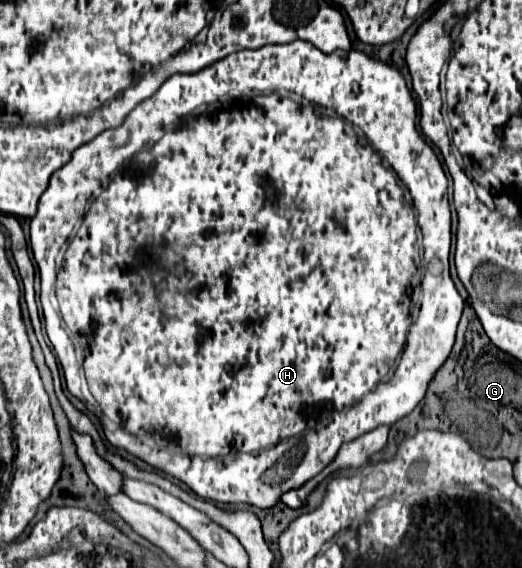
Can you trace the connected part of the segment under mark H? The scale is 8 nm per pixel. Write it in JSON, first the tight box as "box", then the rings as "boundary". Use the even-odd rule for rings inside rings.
{"box":[30,41,464,509],"boundary":[[[292,41],[292,43],[288,43],[288,45],[264,45],[264,47],[260,47],[260,49],[256,49],[256,51],[238,51],[238,52],[236,52],[236,53],[232,53],[232,54],[230,54],[230,55],[228,55],[228,57],[224,57],[224,59],[222,59],[222,61],[216,61],[216,63],[212,63],[212,65],[208,65],[208,67],[204,67],[204,71],[198,71],[198,73],[196,73],[196,75],[172,75],[172,79],[166,79],[166,81],[164,81],[164,87],[162,87],[162,89],[160,89],[160,91],[158,91],[158,93],[156,93],[156,95],[152,95],[152,99],[146,99],[146,101],[144,101],[144,103],[140,103],[140,105],[138,105],[138,107],[136,107],[136,111],[132,111],[132,115],[128,115],[128,119],[124,119],[124,123],[122,123],[122,125],[120,125],[120,127],[116,127],[116,129],[112,129],[112,131],[102,131],[102,133],[100,133],[100,135],[98,135],[98,137],[96,137],[96,139],[92,139],[92,143],[86,143],[86,145],[84,145],[84,147],[78,147],[78,149],[76,149],[76,151],[74,151],[74,155],[72,155],[72,159],[70,159],[70,163],[66,163],[66,165],[64,165],[64,167],[62,167],[62,169],[60,169],[60,171],[56,171],[56,175],[52,175],[52,179],[50,179],[50,185],[48,185],[48,191],[44,191],[44,195],[42,195],[42,197],[40,197],[40,203],[38,203],[38,213],[36,213],[36,215],[34,215],[34,217],[32,217],[32,223],[30,223],[30,247],[31,247],[31,249],[32,249],[32,252],[33,252],[33,255],[34,255],[34,259],[36,259],[36,263],[38,263],[38,267],[40,267],[40,277],[42,277],[42,307],[44,307],[44,327],[45,327],[45,331],[46,331],[46,334],[47,334],[47,336],[48,336],[48,339],[49,339],[49,341],[50,341],[50,343],[51,343],[51,345],[52,345],[52,347],[53,347],[53,352],[54,352],[54,355],[56,355],[56,359],[58,359],[58,361],[60,361],[60,365],[62,365],[62,369],[64,369],[64,377],[66,377],[66,387],[68,387],[68,391],[70,391],[70,393],[72,393],[72,395],[74,395],[74,397],[78,397],[78,399],[82,399],[82,371],[84,371],[84,377],[86,377],[86,383],[88,383],[88,391],[90,391],[90,395],[92,395],[92,399],[94,399],[94,403],[96,403],[96,405],[98,405],[98,411],[100,411],[100,417],[102,417],[102,421],[104,421],[104,423],[102,423],[102,427],[104,427],[104,435],[106,435],[106,439],[108,439],[108,443],[110,443],[110,445],[114,445],[114,447],[118,447],[118,449],[124,449],[124,451],[128,451],[128,453],[130,453],[130,455],[134,455],[134,457],[138,457],[138,459],[142,459],[142,461],[144,461],[144,463],[148,463],[148,465],[152,465],[152,467],[154,467],[154,469],[158,469],[158,471],[162,471],[162,473],[166,473],[166,475],[170,475],[170,477],[174,477],[174,479],[178,479],[178,481],[182,481],[182,483],[186,483],[186,485],[188,485],[188,487],[190,487],[190,489],[192,489],[192,491],[194,491],[194,493],[196,493],[196,495],[198,495],[198,497],[202,497],[202,499],[210,499],[210,501],[216,501],[216,503],[224,503],[224,505],[254,505],[254,507],[260,507],[260,509],[272,509],[272,507],[274,507],[274,505],[276,505],[276,503],[278,503],[278,501],[280,501],[280,497],[282,497],[282,493],[284,493],[284,491],[290,491],[290,489],[300,489],[300,487],[302,487],[302,485],[304,485],[304,483],[306,483],[306,481],[310,481],[310,479],[312,479],[312,477],[316,477],[316,475],[318,475],[318,473],[320,473],[320,471],[322,471],[322,469],[324,469],[324,467],[326,467],[326,465],[330,465],[330,463],[332,463],[332,459],[334,459],[334,457],[336,457],[336,453],[338,453],[338,449],[340,449],[340,445],[342,445],[342,443],[346,443],[346,441],[354,441],[354,439],[358,439],[358,437],[360,437],[360,435],[364,435],[364,433],[368,433],[368,431],[372,431],[372,429],[376,429],[376,427],[378,427],[378,425],[388,425],[388,427],[392,427],[392,425],[394,425],[394,423],[396,423],[396,421],[400,421],[400,419],[402,419],[402,417],[406,417],[406,415],[410,415],[410,413],[412,413],[412,411],[414,411],[414,409],[416,409],[416,405],[418,405],[418,403],[420,403],[420,401],[422,401],[422,399],[424,399],[424,395],[426,395],[426,389],[428,389],[428,385],[430,385],[430,381],[432,381],[432,379],[434,379],[434,375],[436,375],[436,371],[438,371],[438,369],[440,369],[440,367],[442,367],[442,365],[444,365],[444,361],[446,361],[446,359],[448,359],[448,355],[450,355],[450,351],[452,351],[452,345],[454,345],[454,337],[456,337],[456,327],[458,327],[458,321],[460,321],[460,315],[462,315],[462,305],[464,305],[464,301],[462,301],[462,297],[461,297],[461,296],[460,296],[460,294],[459,294],[459,292],[458,292],[458,290],[457,290],[457,289],[456,289],[456,286],[455,286],[455,284],[454,284],[454,281],[453,281],[453,280],[452,280],[452,278],[451,278],[451,275],[450,275],[450,264],[449,264],[449,255],[450,255],[450,246],[451,246],[451,237],[452,237],[452,233],[451,233],[451,229],[452,229],[452,213],[450,213],[450,203],[449,203],[449,198],[448,198],[448,195],[446,195],[446,193],[448,193],[448,191],[446,191],[446,189],[449,189],[449,185],[448,185],[448,179],[447,179],[447,177],[446,177],[446,175],[444,175],[444,171],[442,171],[442,165],[440,165],[440,161],[438,161],[438,157],[436,157],[436,153],[434,153],[434,151],[432,151],[432,147],[430,147],[430,145],[428,145],[428,143],[426,143],[426,141],[424,141],[424,139],[422,139],[422,137],[420,137],[420,133],[418,133],[418,131],[416,131],[416,103],[414,103],[414,99],[412,99],[412,95],[410,95],[410,91],[408,91],[408,85],[406,85],[406,79],[404,79],[404,77],[402,77],[402,73],[400,73],[400,71],[398,71],[398,69],[396,69],[396,67],[392,67],[392,65],[388,65],[388,63],[384,63],[384,61],[380,61],[380,59],[372,59],[372,57],[368,57],[368,55],[364,55],[364,53],[360,53],[360,51],[342,51],[342,49],[336,49],[336,51],[332,51],[332,53],[322,53],[322,51],[320,51],[320,49],[316,49],[316,47],[314,47],[314,45],[312,45],[312,43],[308,43],[308,41]],[[354,83],[356,83],[356,85],[358,85],[358,89],[360,89],[360,93],[358,93],[358,95],[356,95],[356,93],[354,93],[354,91],[352,91],[352,85],[354,85]],[[266,99],[284,99],[284,109],[282,109],[282,111],[280,111],[280,109],[278,109],[278,111],[266,111]],[[212,103],[222,103],[222,105],[218,105],[218,107],[216,107],[216,109],[212,109],[212,111],[208,111],[208,113],[204,113],[204,115],[198,115],[198,113],[196,113],[196,109],[200,109],[200,107],[202,107],[202,105],[212,105]],[[352,123],[354,123],[354,125],[356,125],[356,127],[360,127],[360,129],[362,129],[362,131],[364,131],[364,133],[368,133],[368,137],[370,137],[370,139],[372,139],[372,143],[374,143],[374,147],[376,147],[376,149],[374,149],[374,147],[372,147],[372,143],[370,143],[370,139],[366,139],[366,135],[360,135],[360,131],[356,131],[356,127],[352,127]],[[234,125],[236,125],[236,127],[238,127],[238,129],[248,129],[248,127],[250,127],[250,131],[246,131],[246,133],[244,133],[244,131],[242,131],[242,133],[238,133],[238,135],[236,135],[236,133],[234,133],[234,131],[230,131],[230,129],[232,129],[232,127],[234,127]],[[162,135],[172,135],[172,137],[170,137],[170,139],[174,139],[174,141],[170,141],[170,139],[166,139],[166,141],[162,141]],[[376,151],[378,151],[378,153],[380,153],[380,155],[382,155],[382,157],[386,157],[386,159],[388,159],[388,163],[390,163],[390,167],[392,167],[392,169],[394,169],[394,171],[396,171],[396,173],[398,173],[398,177],[400,177],[400,179],[402,179],[402,181],[404,181],[404,185],[406,185],[406,187],[408,187],[408,189],[410,189],[410,193],[412,193],[412,199],[414,199],[414,203],[416,203],[416,207],[418,207],[418,210],[416,210],[416,211],[417,211],[417,214],[418,214],[418,226],[419,226],[419,229],[420,229],[420,231],[421,231],[421,233],[422,233],[422,248],[423,248],[423,252],[424,252],[424,257],[426,257],[426,273],[424,273],[424,279],[422,279],[422,305],[420,305],[420,315],[418,315],[418,319],[416,319],[416,323],[414,323],[414,325],[412,325],[412,319],[410,319],[410,307],[412,307],[412,291],[414,291],[414,279],[418,279],[418,275],[416,275],[416,271],[418,271],[418,267],[416,267],[416,262],[417,262],[417,261],[416,261],[416,260],[420,260],[420,258],[421,258],[421,257],[422,257],[422,250],[421,250],[421,246],[420,246],[420,244],[419,244],[419,242],[418,242],[418,237],[417,237],[417,220],[416,220],[416,216],[415,216],[415,214],[414,214],[414,211],[413,211],[413,209],[412,209],[412,205],[410,205],[410,204],[409,204],[409,203],[408,203],[408,201],[406,201],[406,199],[404,199],[404,185],[400,185],[400,183],[398,183],[398,177],[396,177],[396,175],[394,175],[394,173],[392,173],[392,171],[390,171],[390,169],[384,169],[384,165],[382,165],[382,159],[380,159],[380,155],[378,155],[378,153],[376,153]],[[194,155],[196,155],[196,157],[198,157],[198,159],[200,159],[200,165],[202,165],[202,161],[206,161],[206,159],[208,159],[208,165],[210,165],[210,159],[212,159],[212,165],[214,165],[214,167],[194,167],[194,163],[192,163],[192,161],[194,161]],[[168,235],[171,235],[171,236],[172,236],[172,237],[174,237],[174,239],[176,239],[176,241],[168,241],[168,244],[167,244],[167,239],[168,239]],[[344,261],[346,261],[346,269],[348,269],[348,271],[344,271],[344,275],[342,275],[342,277],[340,277],[340,263],[344,263]],[[182,283],[184,283],[184,289],[188,289],[188,291],[184,291],[184,311],[182,311]],[[382,285],[394,285],[394,287],[392,287],[392,289],[388,289],[388,287],[386,287],[386,293],[384,293],[384,289],[382,289],[382,293],[380,293],[380,291],[376,291],[376,287],[382,287]],[[400,354],[401,354],[401,359],[400,359],[400,362],[399,362],[399,364],[398,364],[398,365],[397,365],[397,367],[396,367],[396,371],[394,371],[394,373],[392,373],[392,377],[390,377],[390,379],[386,379],[386,381],[384,381],[384,383],[380,383],[380,387],[375,387],[375,384],[376,384],[376,383],[377,383],[377,382],[378,382],[378,381],[382,381],[382,379],[384,379],[384,377],[385,377],[385,376],[386,376],[386,375],[387,375],[387,374],[388,374],[388,372],[389,372],[389,371],[390,371],[390,367],[392,367],[392,365],[394,365],[394,363],[396,363],[396,359],[397,359],[397,357],[398,357],[398,356],[399,356],[399,355],[400,355]],[[286,453],[290,453],[290,455],[294,455],[294,471],[292,471],[292,469],[290,469],[290,471],[286,471],[286,473],[284,473],[284,475],[280,475],[280,477],[276,477],[276,481],[274,481],[274,479],[272,479],[272,475],[266,475],[266,473],[268,473],[268,471],[270,471],[270,469],[272,469],[272,467],[276,467],[276,465],[278,465],[278,461],[280,461],[280,459],[282,459],[282,457],[284,457],[284,455],[285,455],[285,454],[286,454]]]}

